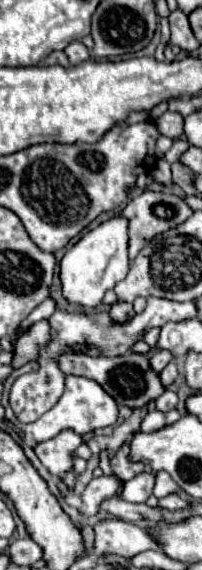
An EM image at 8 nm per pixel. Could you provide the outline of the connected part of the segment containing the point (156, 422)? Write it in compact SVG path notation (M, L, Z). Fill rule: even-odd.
M153 410L153 412L147 412L147 416L143 418L141 422L141 430L145 432L153 432L153 430L159 430L161 426L167 426L167 424L173 424L175 420L179 420L181 414L177 410L171 410L167 414L159 412L159 410Z

